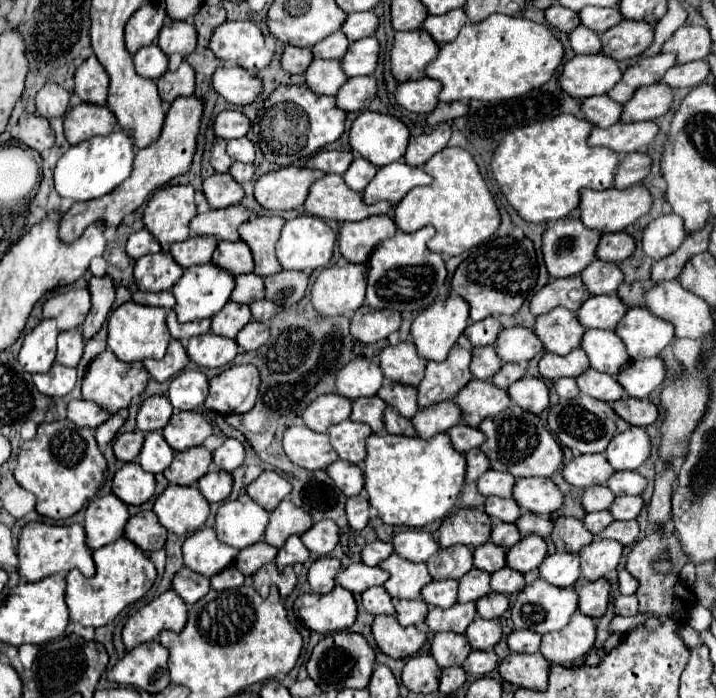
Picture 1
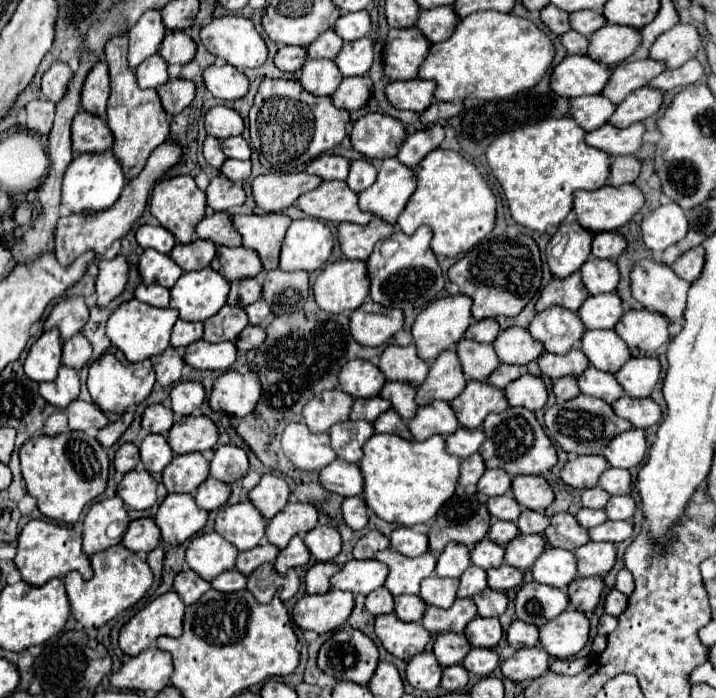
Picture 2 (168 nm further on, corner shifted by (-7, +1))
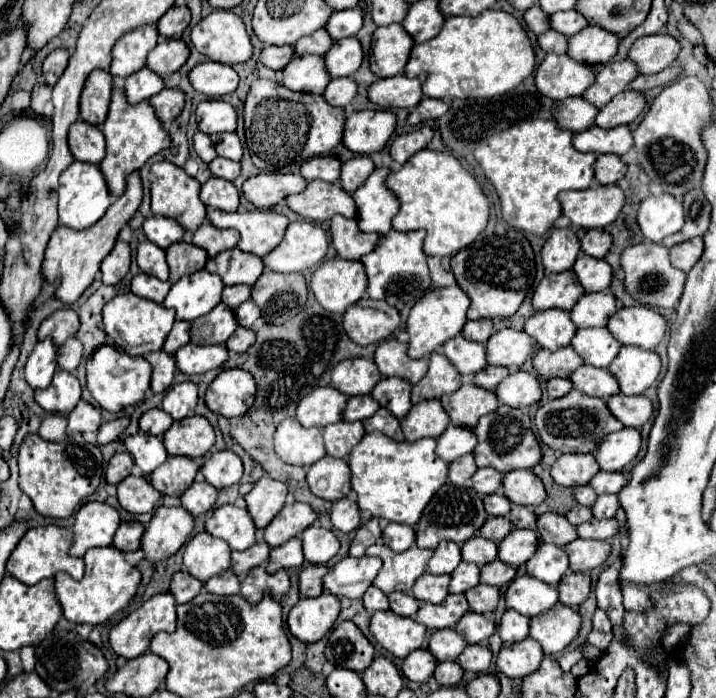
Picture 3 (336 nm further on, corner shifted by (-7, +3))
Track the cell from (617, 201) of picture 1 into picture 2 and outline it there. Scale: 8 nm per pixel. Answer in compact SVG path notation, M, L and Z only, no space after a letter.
M636 185L600 187L596 191L576 191L574 213L576 221L588 227L614 227L614 229L588 229L590 233L616 231L626 225L644 205L644 195Z

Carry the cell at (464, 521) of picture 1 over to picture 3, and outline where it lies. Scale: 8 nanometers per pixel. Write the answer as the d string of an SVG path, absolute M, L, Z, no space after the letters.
M446 483L444 489L440 489L436 497L432 497L432 501L428 503L428 509L424 509L420 517L420 541L418 541L418 531L416 531L416 545L420 549L436 549L440 541L454 541L462 545L464 541L478 535L486 519L488 519L488 513L484 511L482 497L474 489Z

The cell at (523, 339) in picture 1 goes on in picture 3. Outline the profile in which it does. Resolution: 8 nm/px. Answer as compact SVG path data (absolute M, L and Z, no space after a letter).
M500 329L488 339L488 365L520 367L530 355L538 351L538 343L526 331Z

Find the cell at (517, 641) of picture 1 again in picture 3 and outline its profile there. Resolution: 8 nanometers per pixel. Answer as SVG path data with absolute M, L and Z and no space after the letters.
M508 609L498 625L498 633L504 641L504 645L512 645L516 641L522 641L528 637L528 631L530 631L530 619Z

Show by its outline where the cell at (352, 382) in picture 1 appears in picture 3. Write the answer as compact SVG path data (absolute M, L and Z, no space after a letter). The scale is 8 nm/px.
M348 359L332 371L332 385L344 395L370 395L382 379L372 359Z

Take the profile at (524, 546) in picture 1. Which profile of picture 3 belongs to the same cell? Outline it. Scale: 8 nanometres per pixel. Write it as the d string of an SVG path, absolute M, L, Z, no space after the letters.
M514 529L498 543L498 559L512 567L518 567L536 553L536 547L538 535L532 529Z

